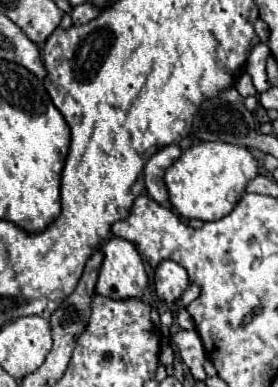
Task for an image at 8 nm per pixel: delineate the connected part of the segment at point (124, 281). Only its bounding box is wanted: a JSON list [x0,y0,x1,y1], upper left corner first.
[96,237,148,299]

